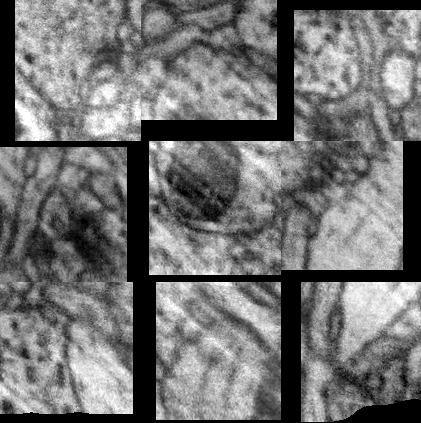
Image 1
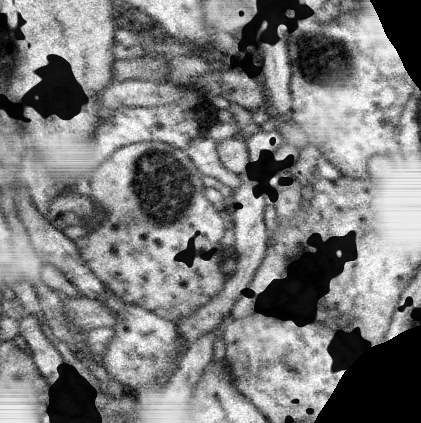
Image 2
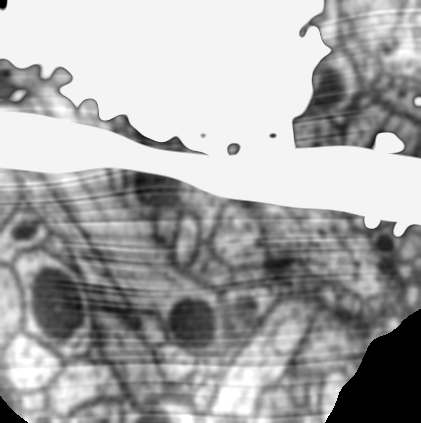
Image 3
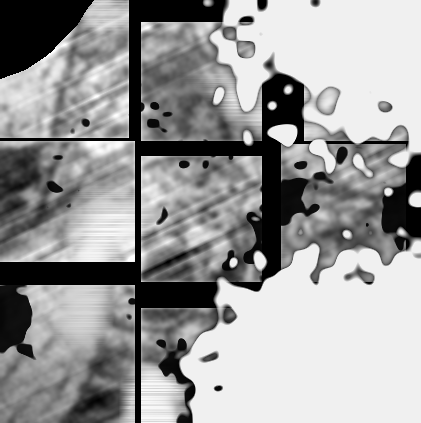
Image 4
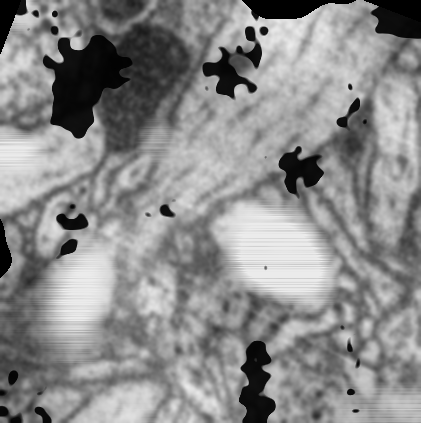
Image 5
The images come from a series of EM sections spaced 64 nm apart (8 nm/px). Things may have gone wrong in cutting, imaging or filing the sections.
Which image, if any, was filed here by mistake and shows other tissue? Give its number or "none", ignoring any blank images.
3

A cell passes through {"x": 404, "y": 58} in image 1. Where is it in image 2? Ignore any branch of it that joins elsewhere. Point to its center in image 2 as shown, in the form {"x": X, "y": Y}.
{"x": 52, "y": 367}

